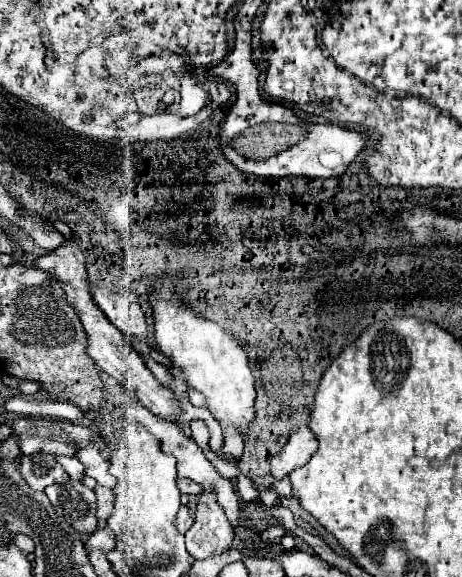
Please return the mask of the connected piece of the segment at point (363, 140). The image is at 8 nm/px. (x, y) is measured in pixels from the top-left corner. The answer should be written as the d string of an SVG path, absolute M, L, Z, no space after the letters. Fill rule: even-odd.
M323 123L323 125L313 125L309 127L309 135L297 143L295 147L269 157L265 161L255 161L255 159L247 159L243 155L239 155L233 149L223 149L225 157L229 157L237 169L245 171L245 173L255 173L255 175L263 175L263 177L285 177L285 175L303 175L303 177L321 177L321 179L329 179L329 177L341 177L347 167L355 161L355 157L365 149L365 145L369 143L369 135L361 133L361 131L353 131L353 129L345 129L333 123Z

